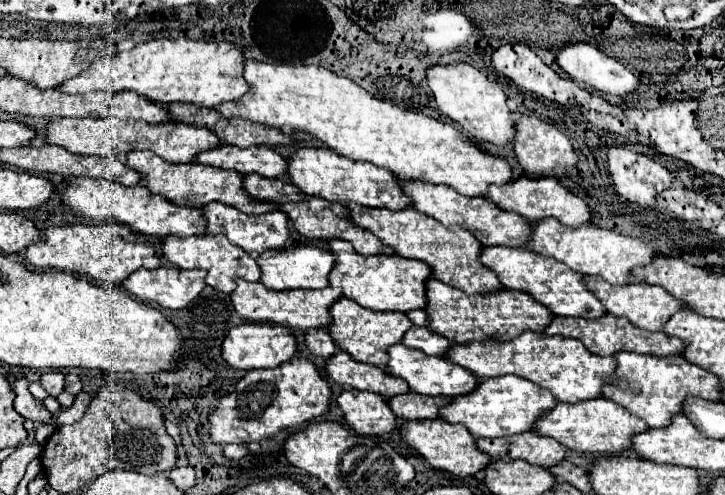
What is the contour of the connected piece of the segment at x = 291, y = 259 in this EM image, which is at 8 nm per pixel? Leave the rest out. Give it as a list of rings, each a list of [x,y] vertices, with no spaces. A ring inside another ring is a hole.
[[[301,246],[301,248],[285,248],[285,250],[267,250],[257,258],[261,268],[259,282],[269,290],[293,290],[293,288],[325,288],[327,276],[335,264],[331,252],[315,248],[315,246]]]

